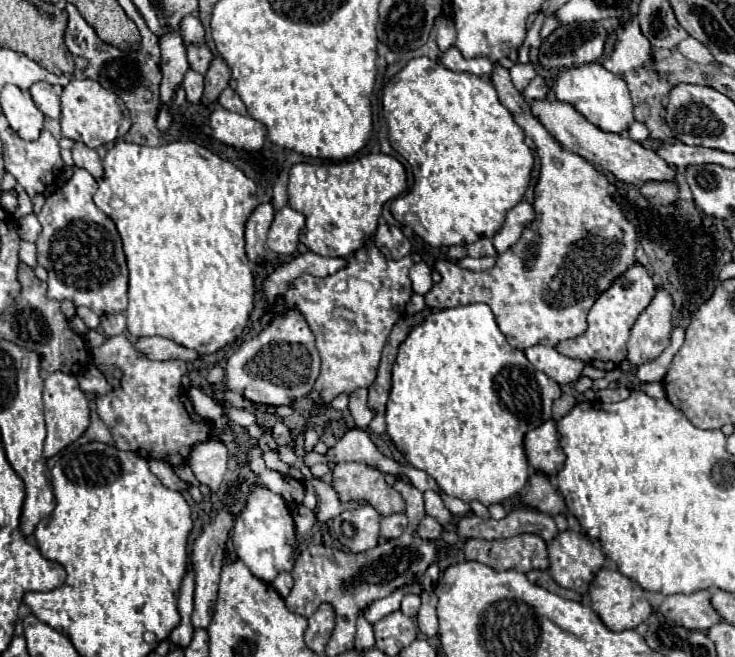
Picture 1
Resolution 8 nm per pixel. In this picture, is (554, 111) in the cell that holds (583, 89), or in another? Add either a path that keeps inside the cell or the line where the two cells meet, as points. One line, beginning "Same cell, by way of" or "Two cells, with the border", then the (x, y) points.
Two cells, with the border (554, 97), (561, 102), (572, 104), (591, 124), (595, 124), (601, 130), (617, 134), (627, 134)

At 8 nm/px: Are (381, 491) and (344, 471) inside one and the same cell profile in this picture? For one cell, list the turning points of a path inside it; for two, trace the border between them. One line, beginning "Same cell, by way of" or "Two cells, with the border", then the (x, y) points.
Same cell, by way of (360, 492)

